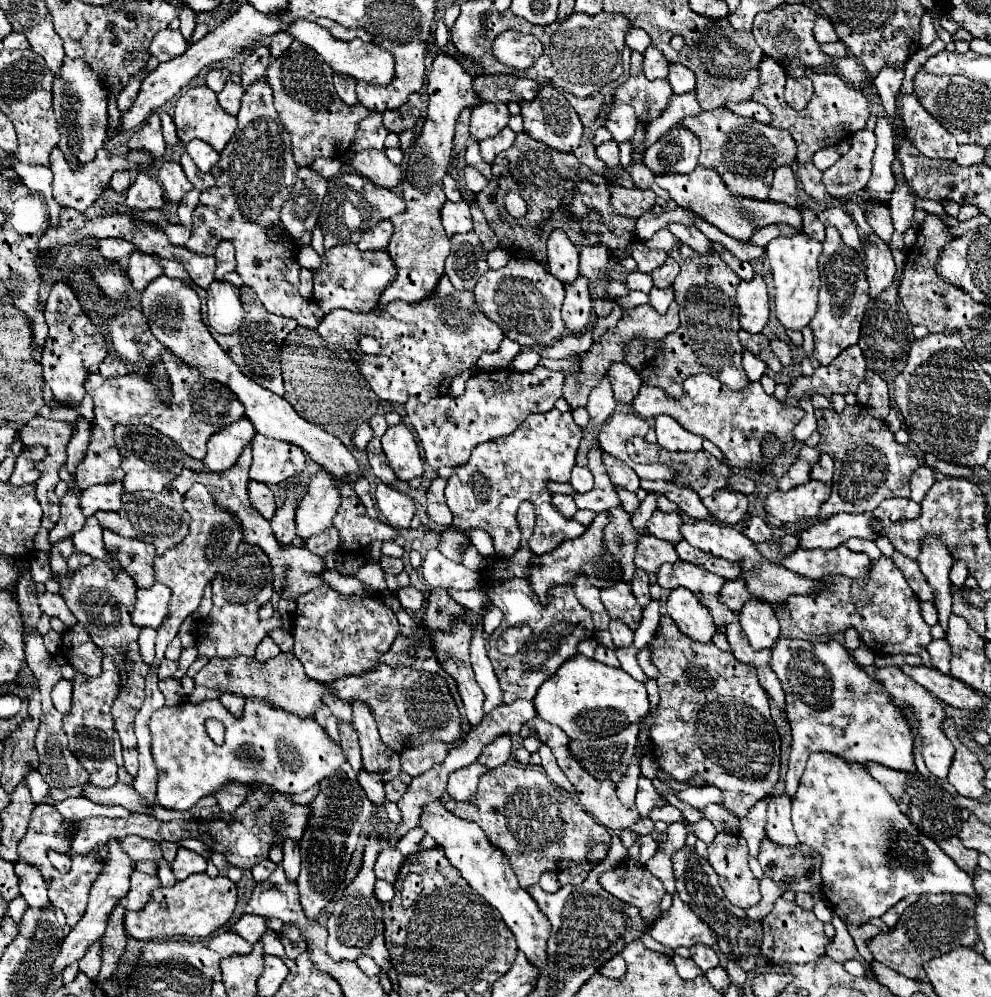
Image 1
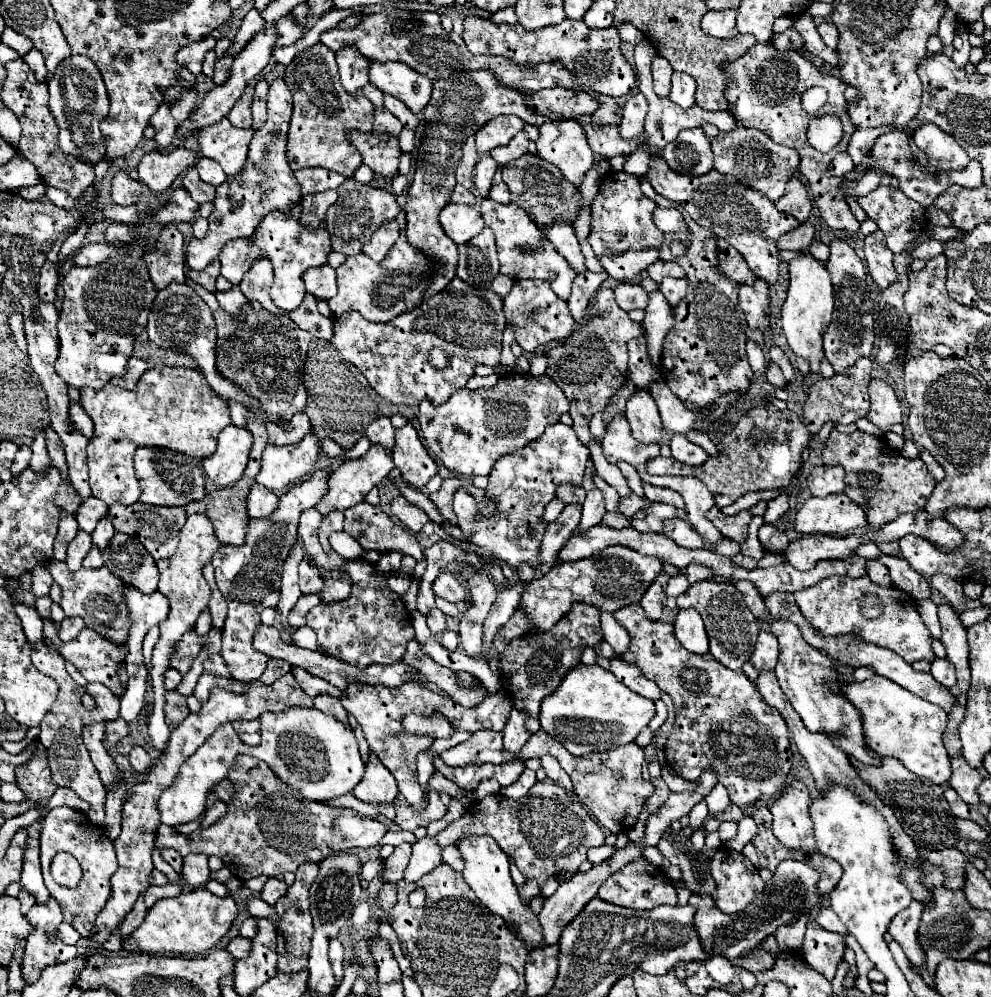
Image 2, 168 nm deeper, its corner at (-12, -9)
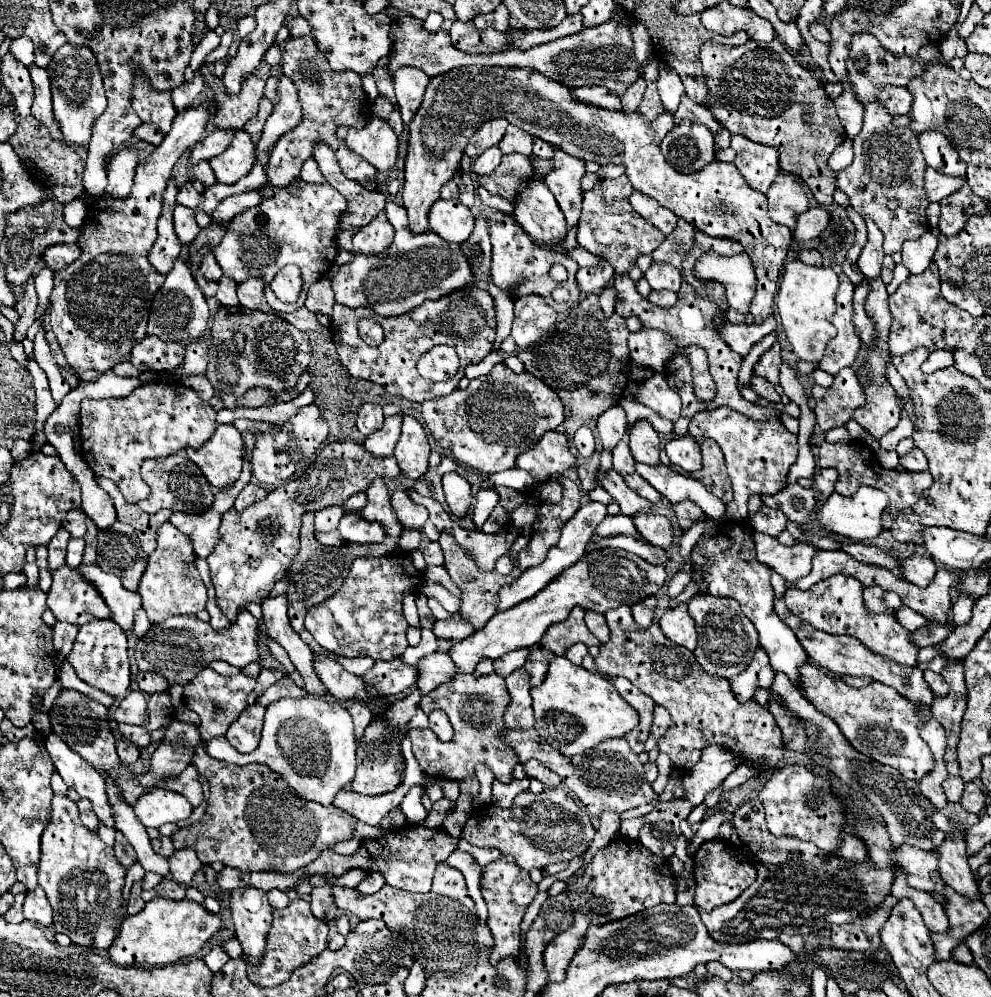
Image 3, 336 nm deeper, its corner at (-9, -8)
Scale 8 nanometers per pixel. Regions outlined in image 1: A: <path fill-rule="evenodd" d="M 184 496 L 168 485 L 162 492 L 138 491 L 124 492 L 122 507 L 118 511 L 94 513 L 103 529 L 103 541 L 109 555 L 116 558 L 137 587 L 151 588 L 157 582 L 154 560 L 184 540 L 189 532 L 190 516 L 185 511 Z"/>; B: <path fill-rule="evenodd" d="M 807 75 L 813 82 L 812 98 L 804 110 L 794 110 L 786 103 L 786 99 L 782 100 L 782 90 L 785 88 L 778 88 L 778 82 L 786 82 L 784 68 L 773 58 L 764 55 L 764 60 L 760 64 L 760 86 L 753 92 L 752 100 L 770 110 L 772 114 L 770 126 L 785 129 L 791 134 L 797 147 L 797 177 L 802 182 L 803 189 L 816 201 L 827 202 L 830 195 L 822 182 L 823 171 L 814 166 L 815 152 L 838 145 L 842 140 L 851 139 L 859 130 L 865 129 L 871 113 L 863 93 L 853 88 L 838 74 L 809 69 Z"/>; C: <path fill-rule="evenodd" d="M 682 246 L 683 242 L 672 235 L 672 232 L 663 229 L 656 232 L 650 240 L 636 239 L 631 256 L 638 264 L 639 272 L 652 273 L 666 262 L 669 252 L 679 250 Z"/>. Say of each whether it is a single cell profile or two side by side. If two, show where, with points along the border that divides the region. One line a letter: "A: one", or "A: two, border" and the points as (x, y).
A: two, border (103, 529), (110, 529), (126, 537), (150, 542), (154, 545), (157, 555)
B: one
C: two, border (645, 240), (645, 243), (650, 248), (660, 249), (668, 253)

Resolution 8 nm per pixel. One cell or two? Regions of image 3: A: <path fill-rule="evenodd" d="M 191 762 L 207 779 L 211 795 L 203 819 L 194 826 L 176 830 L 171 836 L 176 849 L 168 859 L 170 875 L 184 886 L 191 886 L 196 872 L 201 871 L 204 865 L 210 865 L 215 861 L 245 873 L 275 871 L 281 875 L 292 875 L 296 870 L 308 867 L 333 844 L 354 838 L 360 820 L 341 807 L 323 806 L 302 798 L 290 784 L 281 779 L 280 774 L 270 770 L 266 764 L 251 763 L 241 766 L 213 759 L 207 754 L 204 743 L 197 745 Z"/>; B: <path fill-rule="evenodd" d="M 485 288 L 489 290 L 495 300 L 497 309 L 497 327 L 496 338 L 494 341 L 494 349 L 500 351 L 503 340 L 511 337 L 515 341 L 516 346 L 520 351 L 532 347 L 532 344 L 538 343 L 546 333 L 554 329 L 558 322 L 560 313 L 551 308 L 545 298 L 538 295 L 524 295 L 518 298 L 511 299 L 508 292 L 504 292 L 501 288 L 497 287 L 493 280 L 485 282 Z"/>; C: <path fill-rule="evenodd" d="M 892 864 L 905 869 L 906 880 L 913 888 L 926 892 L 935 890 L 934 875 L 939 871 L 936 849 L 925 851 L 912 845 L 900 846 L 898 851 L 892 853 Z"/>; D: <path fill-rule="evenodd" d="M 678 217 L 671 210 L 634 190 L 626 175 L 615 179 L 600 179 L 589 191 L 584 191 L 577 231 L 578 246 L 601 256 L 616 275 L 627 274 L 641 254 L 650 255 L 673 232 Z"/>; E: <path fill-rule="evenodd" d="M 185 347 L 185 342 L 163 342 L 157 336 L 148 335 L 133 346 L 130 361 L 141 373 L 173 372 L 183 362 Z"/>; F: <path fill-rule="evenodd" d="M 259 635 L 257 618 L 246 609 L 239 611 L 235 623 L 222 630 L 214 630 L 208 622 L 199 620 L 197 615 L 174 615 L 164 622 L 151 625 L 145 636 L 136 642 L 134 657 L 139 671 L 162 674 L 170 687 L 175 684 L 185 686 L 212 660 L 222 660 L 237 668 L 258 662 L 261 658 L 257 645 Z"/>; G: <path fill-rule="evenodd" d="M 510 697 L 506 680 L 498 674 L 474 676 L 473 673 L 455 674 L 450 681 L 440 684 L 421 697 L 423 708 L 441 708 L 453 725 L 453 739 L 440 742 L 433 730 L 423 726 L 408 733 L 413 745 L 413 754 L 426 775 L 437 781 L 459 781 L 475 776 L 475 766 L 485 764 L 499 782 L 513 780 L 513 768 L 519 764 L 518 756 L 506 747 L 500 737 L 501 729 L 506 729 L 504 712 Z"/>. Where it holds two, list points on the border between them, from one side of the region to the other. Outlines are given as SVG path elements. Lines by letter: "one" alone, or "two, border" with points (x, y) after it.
A: two, border (175, 849), (190, 847), (203, 865)
B: two, border (514, 299), (513, 318), (510, 336)
C: one
D: two, border (634, 190), (628, 198), (630, 205), (665, 234)
E: one
F: one
G: one

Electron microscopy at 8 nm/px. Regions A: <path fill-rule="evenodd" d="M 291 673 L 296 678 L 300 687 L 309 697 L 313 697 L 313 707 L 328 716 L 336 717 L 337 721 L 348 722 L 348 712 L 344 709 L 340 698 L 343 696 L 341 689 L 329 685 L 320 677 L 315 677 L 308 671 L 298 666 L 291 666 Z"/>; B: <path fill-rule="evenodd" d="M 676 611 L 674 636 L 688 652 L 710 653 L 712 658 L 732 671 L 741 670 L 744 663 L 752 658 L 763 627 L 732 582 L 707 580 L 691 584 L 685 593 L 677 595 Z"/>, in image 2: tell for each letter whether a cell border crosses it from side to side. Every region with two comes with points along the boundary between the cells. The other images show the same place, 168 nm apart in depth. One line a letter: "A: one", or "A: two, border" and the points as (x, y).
A: two, border (313, 697), (326, 692), (339, 699)
B: two, border (677, 609), (692, 607), (699, 614), (707, 635), (708, 652)

